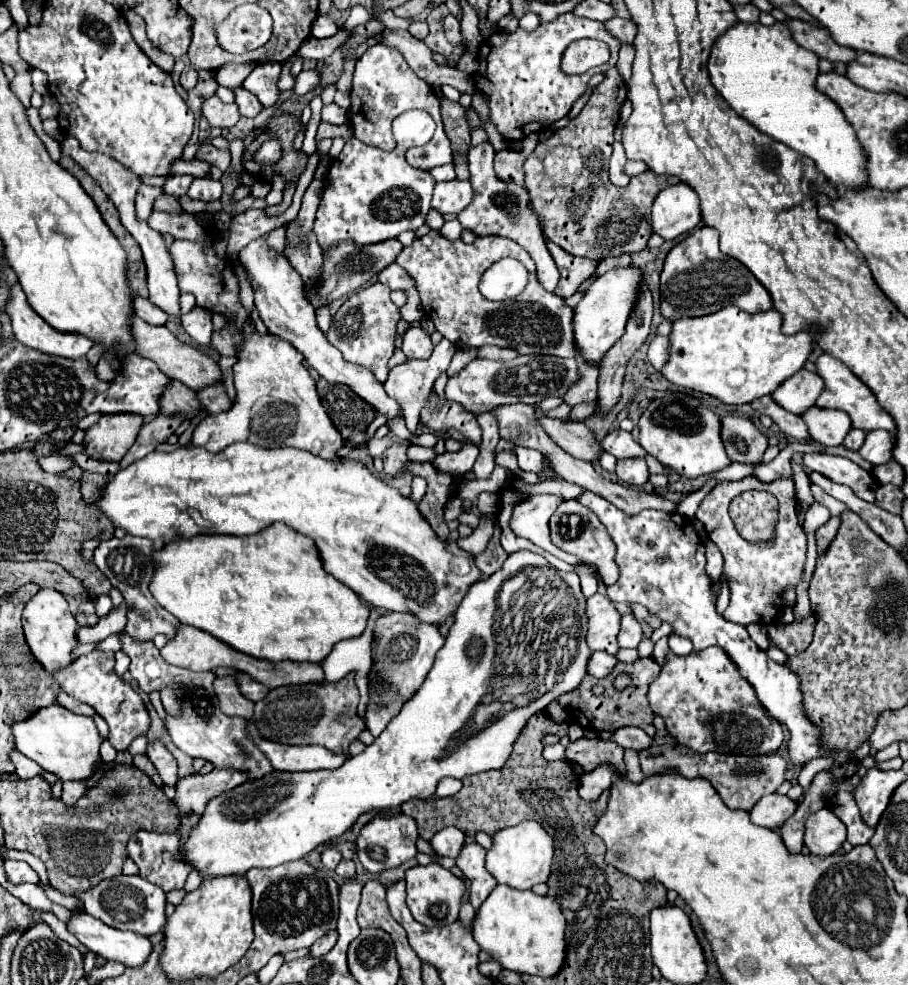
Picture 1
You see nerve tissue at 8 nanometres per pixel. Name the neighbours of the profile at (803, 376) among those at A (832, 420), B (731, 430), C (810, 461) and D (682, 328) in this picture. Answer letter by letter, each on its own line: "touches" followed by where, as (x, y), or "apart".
A: touches (807, 409)
B: apart
C: apart
D: touches (786, 380)

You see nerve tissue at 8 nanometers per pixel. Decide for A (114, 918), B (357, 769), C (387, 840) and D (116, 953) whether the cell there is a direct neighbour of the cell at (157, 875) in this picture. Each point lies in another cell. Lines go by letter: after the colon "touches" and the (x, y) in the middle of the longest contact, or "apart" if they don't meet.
A: touches (152, 882)
B: touches (184, 860)
C: apart
D: apart

